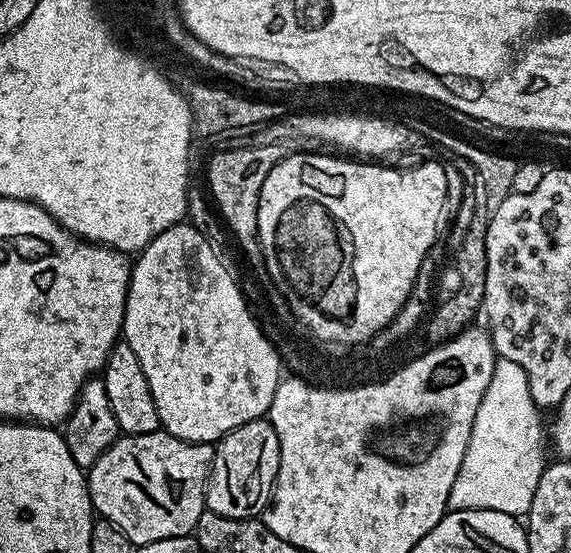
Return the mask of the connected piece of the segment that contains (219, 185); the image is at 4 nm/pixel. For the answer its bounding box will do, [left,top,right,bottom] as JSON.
[207,145,289,267]

